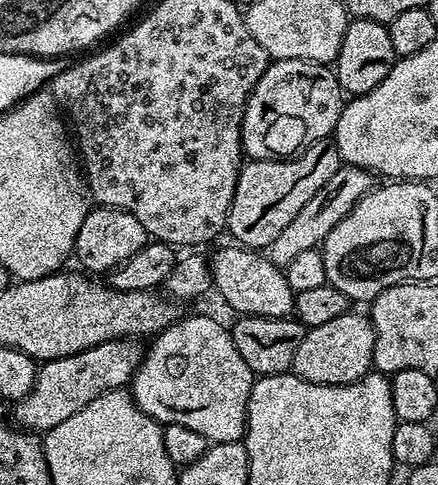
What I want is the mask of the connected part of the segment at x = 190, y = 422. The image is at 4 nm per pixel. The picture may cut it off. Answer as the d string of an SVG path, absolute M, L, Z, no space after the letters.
M185 314L155 336L151 343L152 348L149 346L145 350L144 359L132 378L132 400L157 423L173 423L186 425L186 429L198 429L198 433L202 433L209 444L241 442L248 425L248 402L254 376L246 361L242 361L242 353L238 353L234 345L231 330L208 315Z

